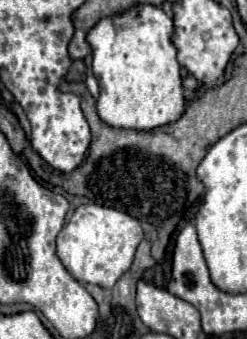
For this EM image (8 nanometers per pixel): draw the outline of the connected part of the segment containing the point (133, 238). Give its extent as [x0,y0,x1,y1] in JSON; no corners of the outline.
[56,203,144,289]

